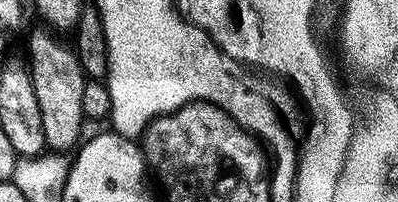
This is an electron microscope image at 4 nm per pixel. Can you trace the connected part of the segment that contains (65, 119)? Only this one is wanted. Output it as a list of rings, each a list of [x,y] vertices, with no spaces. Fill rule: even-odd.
[[[40,30],[29,39],[29,59],[27,58],[27,61],[31,66],[35,101],[39,101],[45,146],[53,153],[69,150],[72,152],[82,138],[81,123],[83,124],[85,114],[81,94],[85,88],[87,76],[82,71],[76,54],[70,48],[68,51],[67,48],[52,39],[52,37],[54,38],[52,34],[46,30]]]

